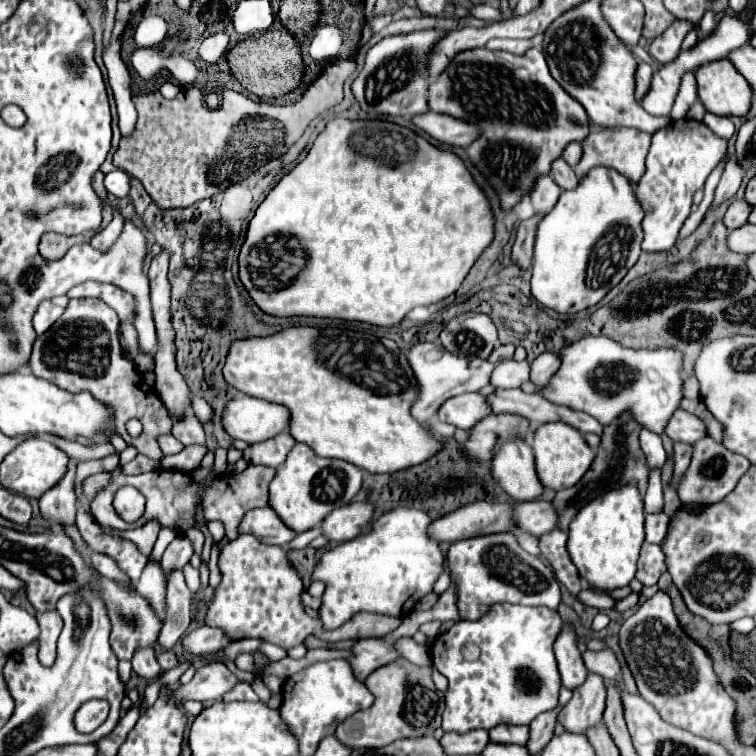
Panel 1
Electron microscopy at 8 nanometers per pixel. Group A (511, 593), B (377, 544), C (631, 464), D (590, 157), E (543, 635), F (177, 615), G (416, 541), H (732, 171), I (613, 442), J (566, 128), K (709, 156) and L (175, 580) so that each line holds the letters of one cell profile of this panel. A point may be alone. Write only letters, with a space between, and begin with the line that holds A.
A
B G
C I
D
E
F L
H
J
K

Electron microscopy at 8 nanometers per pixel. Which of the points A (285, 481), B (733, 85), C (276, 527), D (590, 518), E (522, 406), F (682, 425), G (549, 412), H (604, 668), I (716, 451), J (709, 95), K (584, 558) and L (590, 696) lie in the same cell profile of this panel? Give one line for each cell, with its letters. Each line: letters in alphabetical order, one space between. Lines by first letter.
A
B J
C
D K
E G
F
H
I
L

